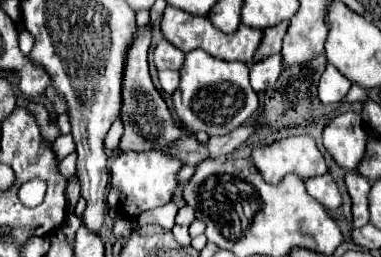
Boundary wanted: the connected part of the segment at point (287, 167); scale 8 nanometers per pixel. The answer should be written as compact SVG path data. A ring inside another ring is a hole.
M291 135L271 145L255 147L251 163L259 169L267 183L279 183L287 173L295 173L301 179L327 173L323 155L309 135Z

